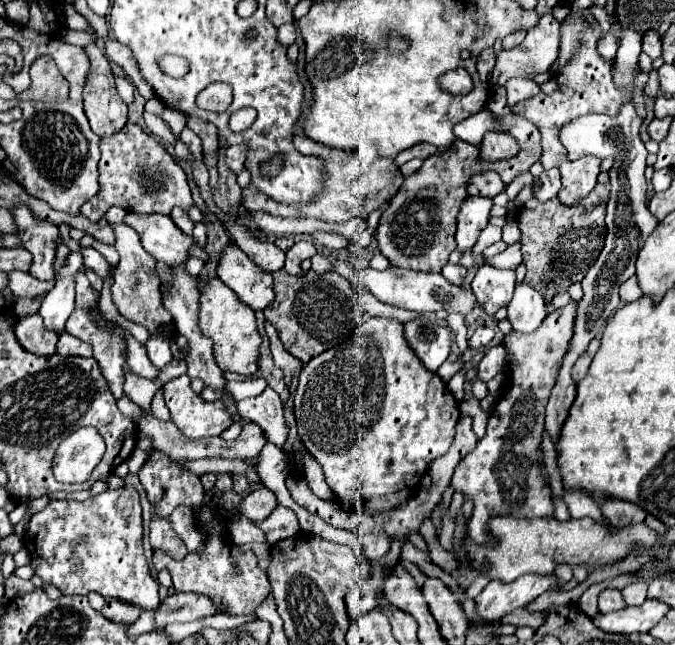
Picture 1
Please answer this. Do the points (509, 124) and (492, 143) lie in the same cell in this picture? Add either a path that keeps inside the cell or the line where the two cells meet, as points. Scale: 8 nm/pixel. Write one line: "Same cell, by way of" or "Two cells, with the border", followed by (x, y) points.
Two cells, with the border (499, 132), (512, 136), (517, 141), (518, 144), (519, 153), (516, 156), (513, 156), (513, 158), (507, 160)

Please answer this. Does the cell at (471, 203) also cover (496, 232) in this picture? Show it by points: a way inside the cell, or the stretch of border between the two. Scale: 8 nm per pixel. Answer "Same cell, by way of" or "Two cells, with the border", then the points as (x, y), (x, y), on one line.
Two cells, with the border (473, 249), (478, 241), (479, 235), (489, 223)

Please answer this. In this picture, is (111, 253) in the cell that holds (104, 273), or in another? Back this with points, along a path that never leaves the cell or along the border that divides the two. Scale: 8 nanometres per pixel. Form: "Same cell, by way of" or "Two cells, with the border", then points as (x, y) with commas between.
Two cells, with the border (92, 247), (97, 252), (99, 252), (99, 254), (101, 254), (101, 256), (103, 256), (103, 258), (107, 260), (109, 266), (112, 267)

